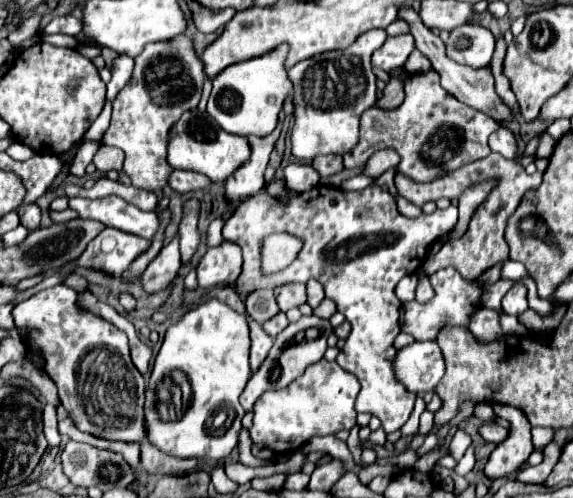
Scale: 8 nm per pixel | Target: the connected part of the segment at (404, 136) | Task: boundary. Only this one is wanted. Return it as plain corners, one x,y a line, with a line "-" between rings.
402,68
390,70
392,78
404,82
404,104
398,110
378,110
370,108
360,118
360,140
358,144
344,154
344,168
356,168
368,162
368,154
374,154
384,148
392,148
400,154
398,170
416,170
416,160
424,162
424,170
450,172
468,162
480,160
490,154
488,136
498,130
492,118
482,112
474,112
466,104
460,104
454,96
448,96
440,88
440,76
434,70
420,74
404,74

